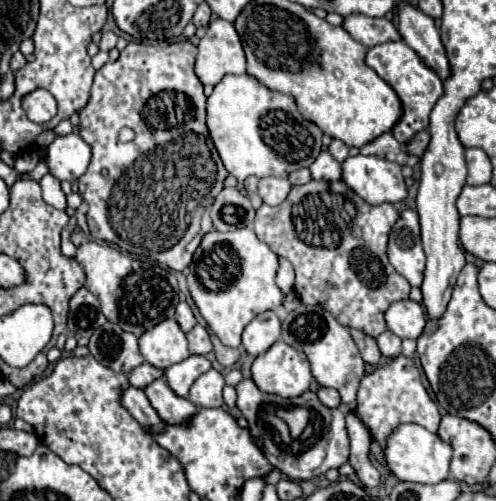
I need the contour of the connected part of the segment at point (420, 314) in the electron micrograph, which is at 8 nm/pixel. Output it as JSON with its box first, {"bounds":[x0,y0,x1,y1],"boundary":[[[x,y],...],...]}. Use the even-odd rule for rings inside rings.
{"bounds":[385,299,427,339],"boundary":[[[411,299],[393,303],[385,319],[387,319],[389,329],[401,339],[417,339],[423,333],[425,323],[427,323],[425,307]]]}

